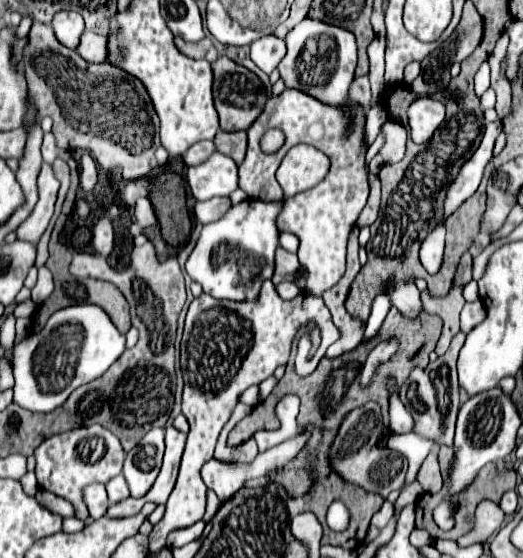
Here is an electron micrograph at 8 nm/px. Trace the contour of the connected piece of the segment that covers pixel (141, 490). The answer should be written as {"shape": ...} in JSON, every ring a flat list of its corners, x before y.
{"shape":[[152,428,128,454,124,460,124,478,130,486,134,498,146,496,158,478,164,454,164,430]]}

